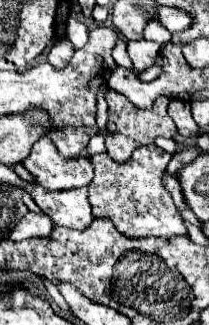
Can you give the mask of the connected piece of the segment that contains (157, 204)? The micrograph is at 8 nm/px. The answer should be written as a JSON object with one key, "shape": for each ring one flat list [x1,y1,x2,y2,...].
{"shape":[[156,144,140,146,134,150,128,162,114,162,108,154,92,156,94,180,88,186,88,200,92,206,94,218,108,218,126,238,146,238,146,236,188,236,188,228,180,210,174,206,174,200,164,186,164,172,172,154,164,152]]}

